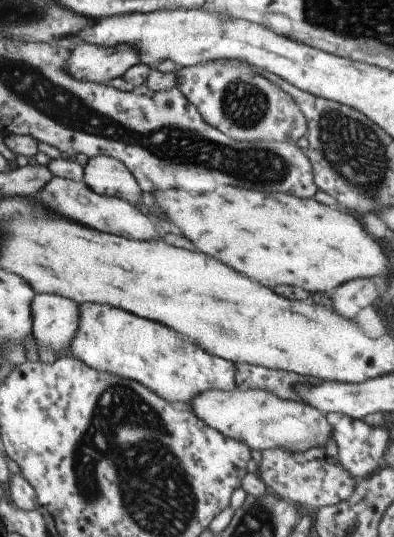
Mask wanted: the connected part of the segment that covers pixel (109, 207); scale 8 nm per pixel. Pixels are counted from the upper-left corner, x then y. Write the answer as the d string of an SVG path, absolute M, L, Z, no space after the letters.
M54 177L44 185L42 192L38 194L38 198L46 208L62 214L64 218L70 218L70 220L80 222L84 226L96 228L100 232L108 232L108 234L124 236L124 238L132 238L132 240L158 240L158 238L161 238L158 236L154 227L154 220L150 216L118 197L107 197L95 193L82 180L73 181Z

